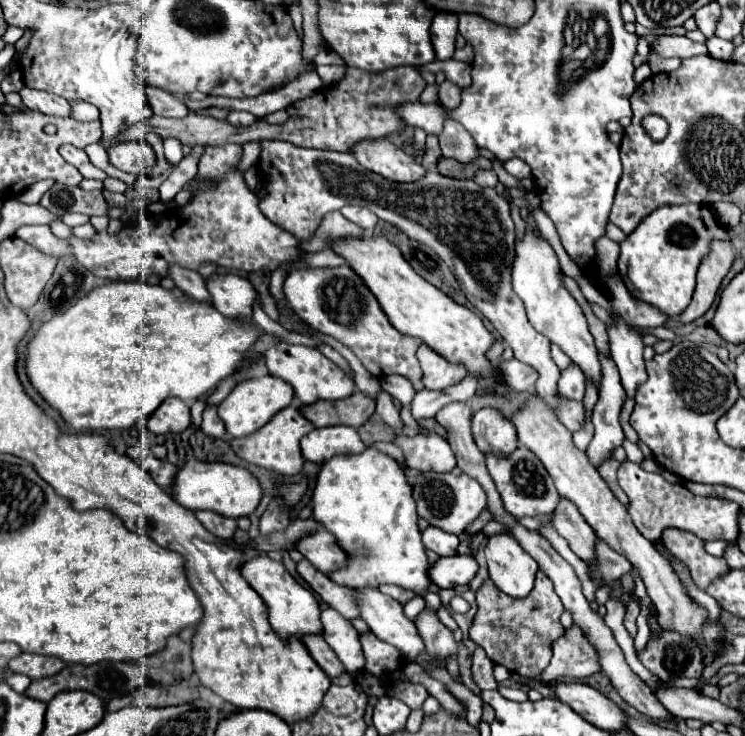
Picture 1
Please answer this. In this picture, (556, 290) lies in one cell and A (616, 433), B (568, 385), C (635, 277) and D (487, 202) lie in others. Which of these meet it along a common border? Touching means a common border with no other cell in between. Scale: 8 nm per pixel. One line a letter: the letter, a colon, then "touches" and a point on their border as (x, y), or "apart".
A: touches (601, 373)
B: touches (580, 370)
C: apart
D: touches (522, 299)

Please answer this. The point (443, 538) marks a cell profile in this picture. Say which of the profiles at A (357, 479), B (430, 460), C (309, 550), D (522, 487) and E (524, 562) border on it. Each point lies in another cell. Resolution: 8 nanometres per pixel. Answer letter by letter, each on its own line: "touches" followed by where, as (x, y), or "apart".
A: touches (422, 540)
B: apart
C: apart
D: apart
E: apart

